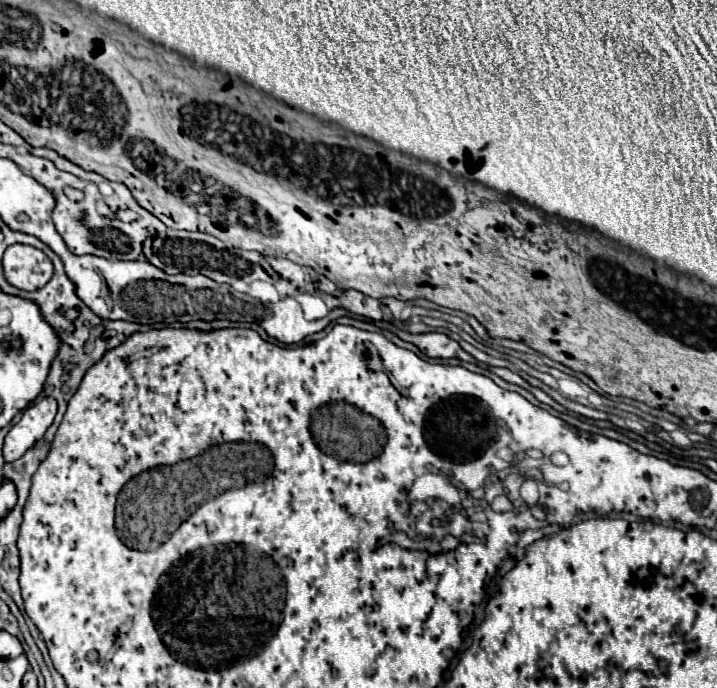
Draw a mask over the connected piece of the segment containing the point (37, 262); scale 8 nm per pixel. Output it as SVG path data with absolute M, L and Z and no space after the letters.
M11 245L3 255L5 279L23 291L37 291L53 275L51 259L29 245Z

